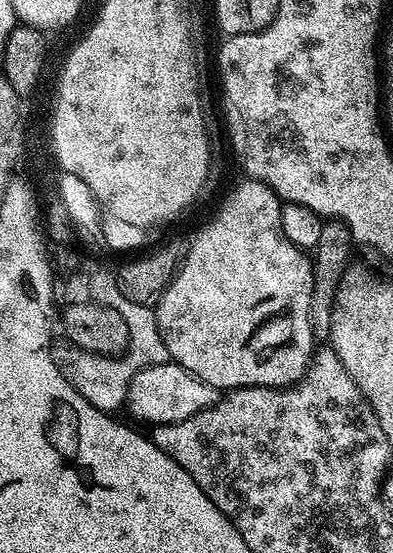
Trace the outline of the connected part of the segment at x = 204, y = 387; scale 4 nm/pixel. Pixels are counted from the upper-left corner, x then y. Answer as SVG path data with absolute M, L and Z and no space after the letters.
M170 361L136 372L130 381L125 409L133 418L156 427L188 419L193 413L211 407L218 398L216 388L201 382L197 376L189 373L178 363Z

